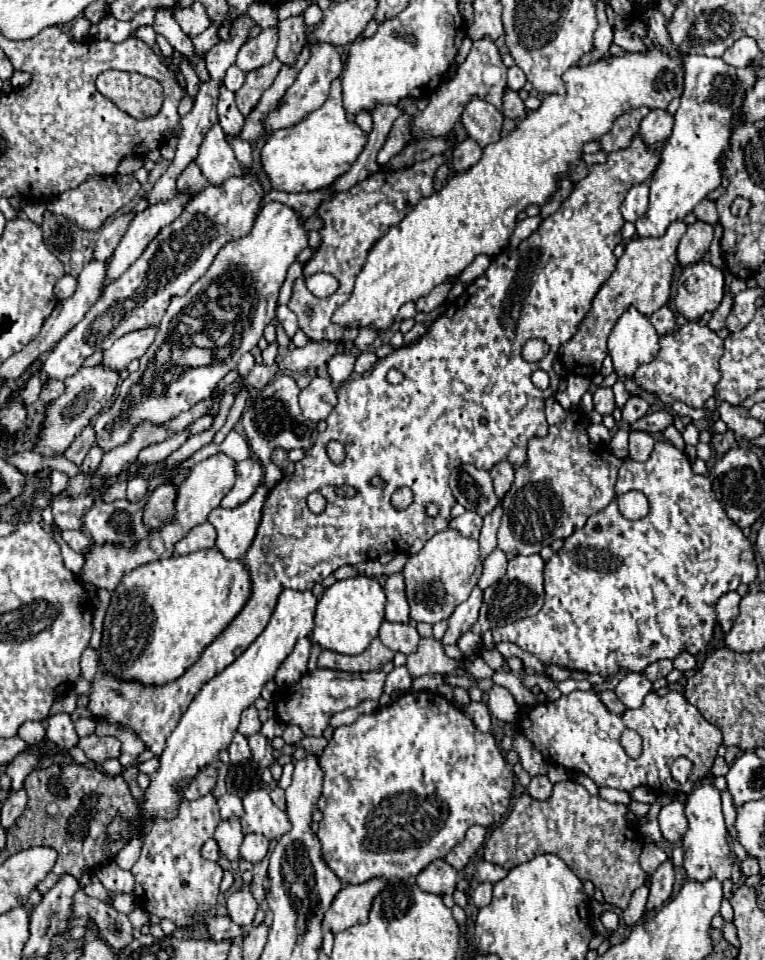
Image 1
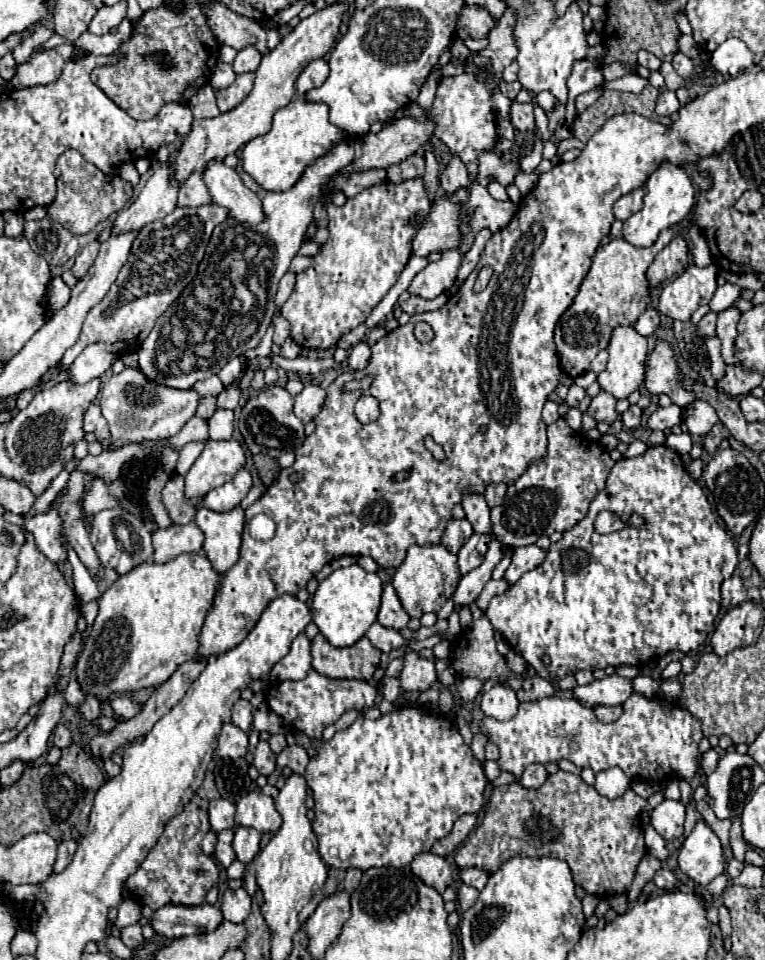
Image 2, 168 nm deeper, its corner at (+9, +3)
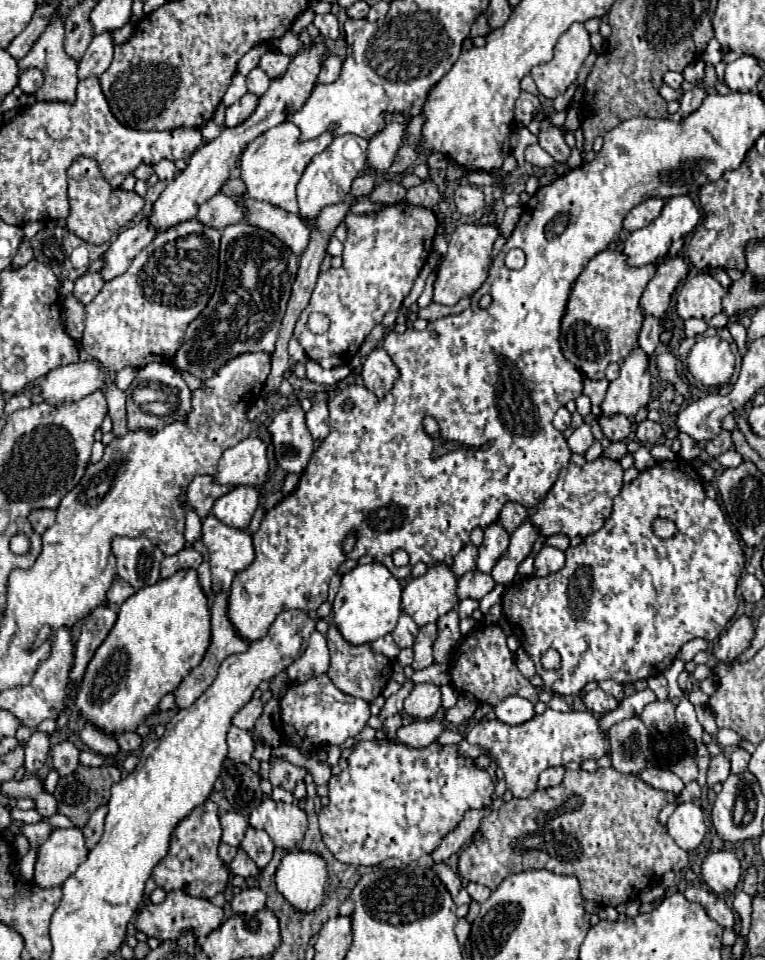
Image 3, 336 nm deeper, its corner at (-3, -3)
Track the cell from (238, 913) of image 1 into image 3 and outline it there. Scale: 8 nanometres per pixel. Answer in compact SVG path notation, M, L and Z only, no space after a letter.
M248 888L242 890L238 896L234 896L232 910L236 914L254 914L264 908L264 902L266 902L266 894L260 888Z

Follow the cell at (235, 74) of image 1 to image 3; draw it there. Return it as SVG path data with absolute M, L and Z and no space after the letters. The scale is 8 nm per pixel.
M236 74L236 76L232 78L232 84L228 86L224 98L222 98L222 104L224 104L224 106L230 106L230 104L234 104L236 100L240 100L244 94L246 94L246 78L244 78L242 74Z

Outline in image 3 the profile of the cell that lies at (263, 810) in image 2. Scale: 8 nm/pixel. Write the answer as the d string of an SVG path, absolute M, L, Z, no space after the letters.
M266 798L250 816L250 826L266 830L278 848L294 850L308 826L306 812L298 804L284 804Z

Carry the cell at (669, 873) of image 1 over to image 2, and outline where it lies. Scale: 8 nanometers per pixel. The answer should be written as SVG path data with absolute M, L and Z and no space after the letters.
M660 868L660 870L654 874L654 884L656 884L658 888L664 888L664 890L674 890L676 884L678 884L678 880L676 880L676 876L674 876L672 870Z

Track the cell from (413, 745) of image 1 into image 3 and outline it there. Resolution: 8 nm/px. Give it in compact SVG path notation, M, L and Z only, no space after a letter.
M384 740L384 742L358 742L354 752L350 754L348 758L348 768L342 770L342 774L338 776L332 776L330 782L328 782L328 788L330 788L330 794L328 794L328 806L324 806L320 810L320 832L322 832L322 840L326 844L326 848L344 864L354 864L354 866L374 866L374 864L380 864L388 858L398 858L402 860L404 864L410 864L410 862L418 862L424 854L430 854L438 844L440 840L458 826L458 822L462 820L464 812L468 808L484 808L492 802L492 792L494 792L494 782L492 778L486 774L486 770L478 770L474 768L474 762L470 758L460 758L458 756L458 750L456 746L438 746L436 742L430 744L428 748L408 748L406 744L402 742L392 742L392 740Z

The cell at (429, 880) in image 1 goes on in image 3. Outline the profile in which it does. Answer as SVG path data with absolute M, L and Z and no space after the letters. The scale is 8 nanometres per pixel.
M434 864L434 872L440 876L440 880L444 882L444 886L448 888L448 892L450 892L452 896L456 896L456 894L460 892L460 888L462 888L460 876L458 876L456 872L452 872L446 864Z

